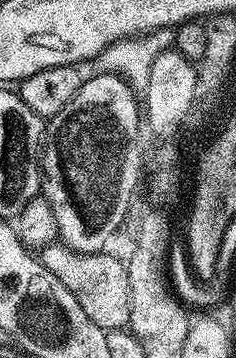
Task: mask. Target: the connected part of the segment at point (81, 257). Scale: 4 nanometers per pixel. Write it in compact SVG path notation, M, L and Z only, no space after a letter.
M61 241L45 245L40 251L41 261L46 269L74 295L81 304L82 311L105 331L125 328L129 321L130 311L127 264L121 258L118 260L107 253L106 251L78 252L77 249L70 248Z

